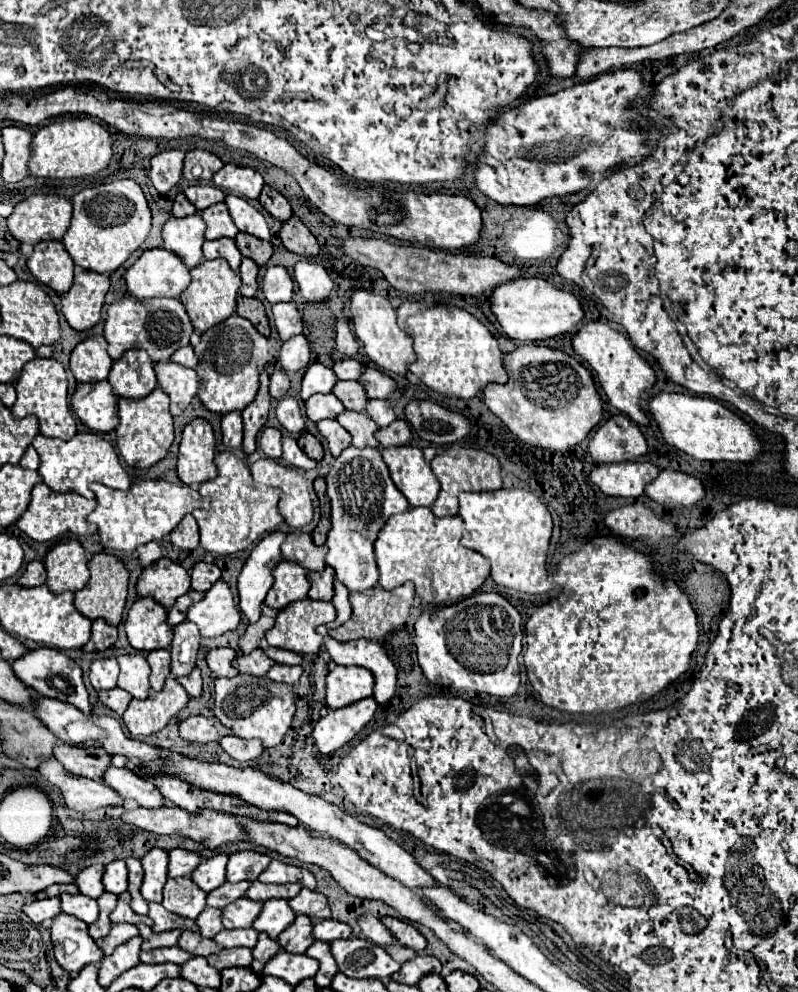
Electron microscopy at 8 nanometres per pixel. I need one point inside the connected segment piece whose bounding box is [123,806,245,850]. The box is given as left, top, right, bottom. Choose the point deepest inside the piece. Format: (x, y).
(212, 829)

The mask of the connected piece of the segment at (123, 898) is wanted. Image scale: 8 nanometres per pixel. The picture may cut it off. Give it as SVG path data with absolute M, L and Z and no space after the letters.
M127 892L119 894L119 904L117 904L117 908L111 912L111 922L129 922L129 924L139 924L139 922L143 922L143 924L151 926L151 924L153 924L151 918L149 918L149 916L139 916L139 914L135 914L135 912L131 910L131 906L129 906L129 900L131 900L131 896L129 896Z

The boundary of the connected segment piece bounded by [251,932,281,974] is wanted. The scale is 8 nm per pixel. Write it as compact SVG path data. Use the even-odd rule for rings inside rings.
M261 932L259 934L259 942L253 948L253 964L251 964L251 970L257 972L257 974L261 974L263 968L265 968L265 964L267 964L267 960L271 960L279 950L281 950L279 942Z

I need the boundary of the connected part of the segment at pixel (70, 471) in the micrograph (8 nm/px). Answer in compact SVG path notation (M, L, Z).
M95 432L75 434L71 440L57 440L39 434L33 440L33 448L41 456L39 474L43 476L43 482L55 492L77 492L85 498L91 498L93 492L89 490L89 484L93 482L101 482L109 488L119 488L119 490L127 490L131 486L129 476L123 470L117 452L107 440L103 440Z

